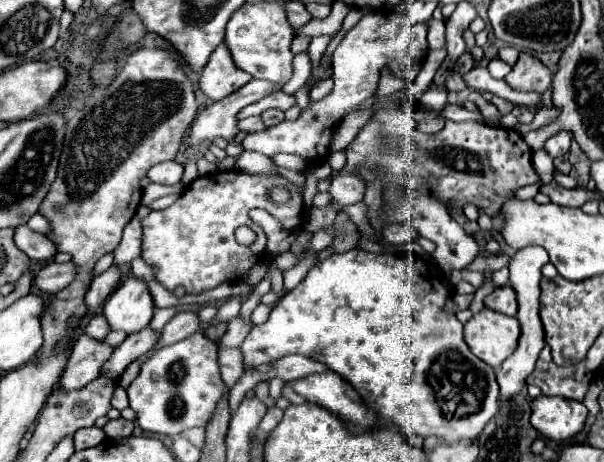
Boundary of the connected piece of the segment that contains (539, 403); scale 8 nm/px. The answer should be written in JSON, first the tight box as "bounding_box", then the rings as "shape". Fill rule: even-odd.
{"bounding_box":[530,396,588,440],"shape":[[[538,396],[532,400],[530,424],[546,438],[568,440],[584,428],[588,410],[582,402],[564,396]]]}

